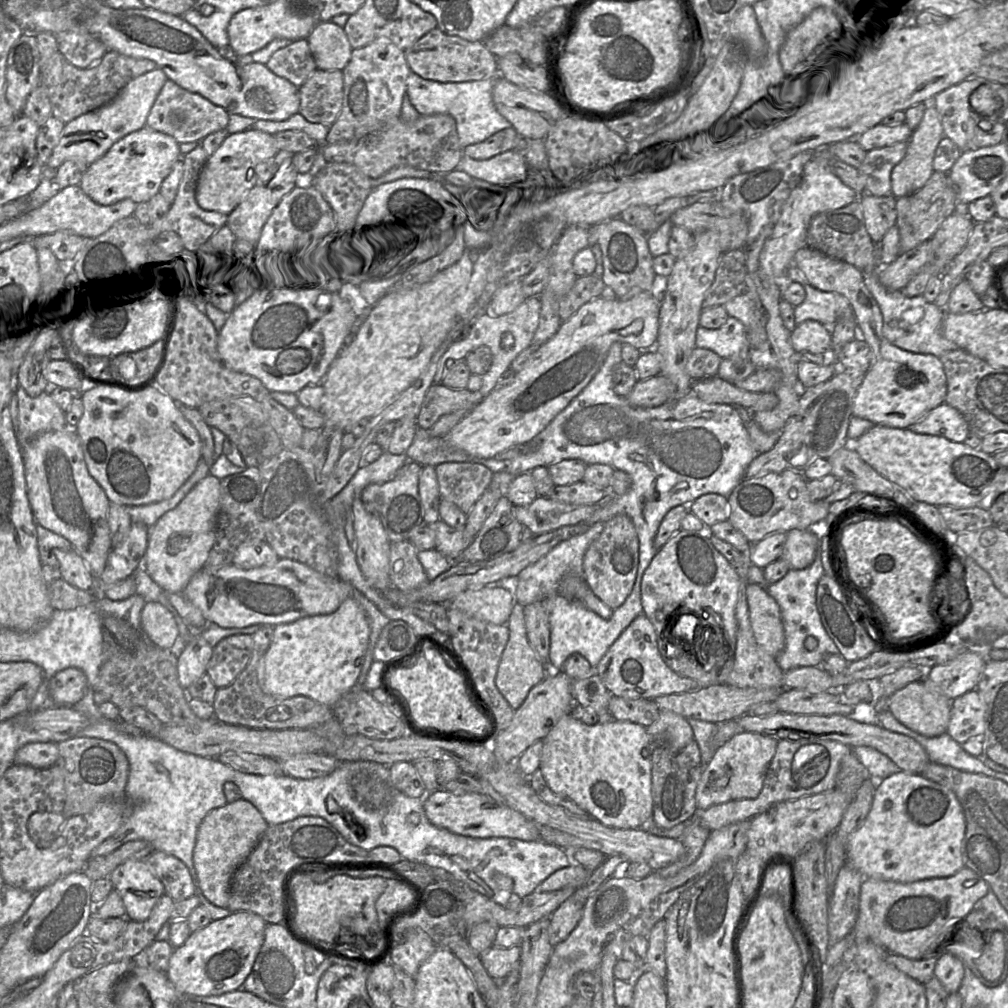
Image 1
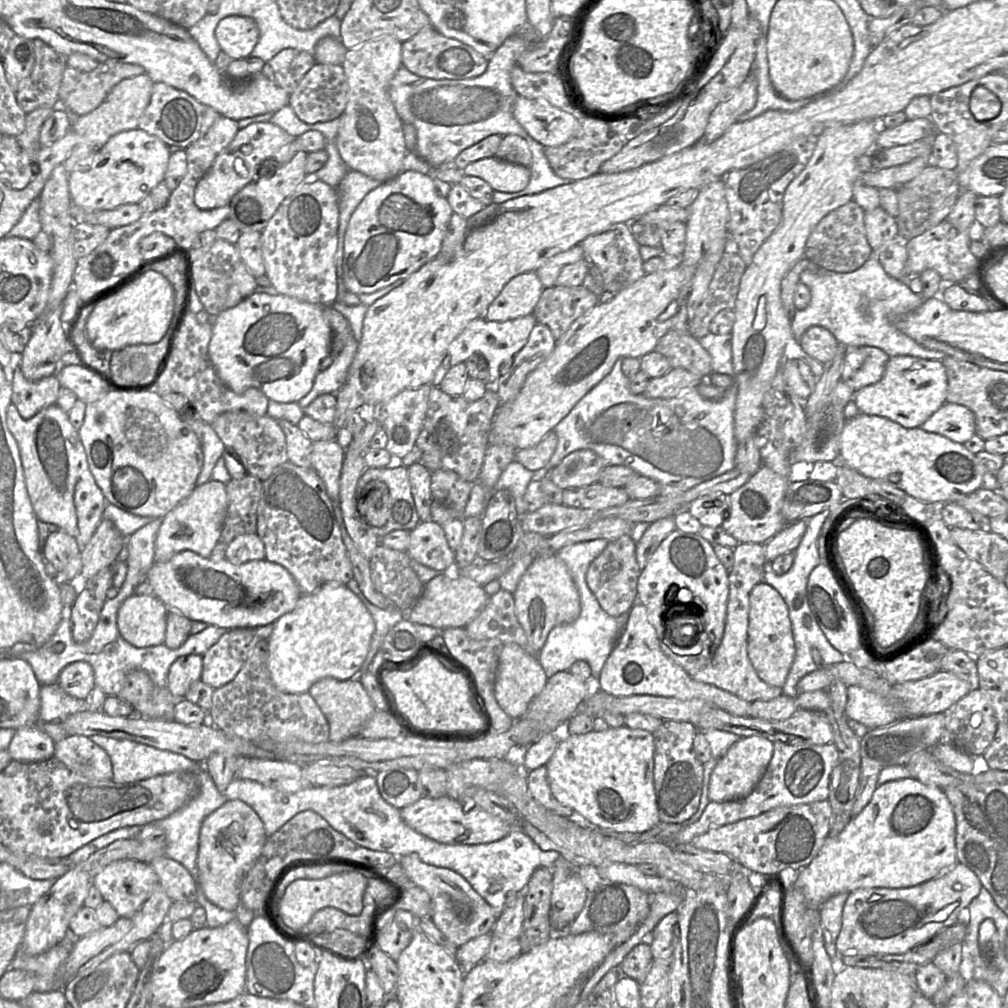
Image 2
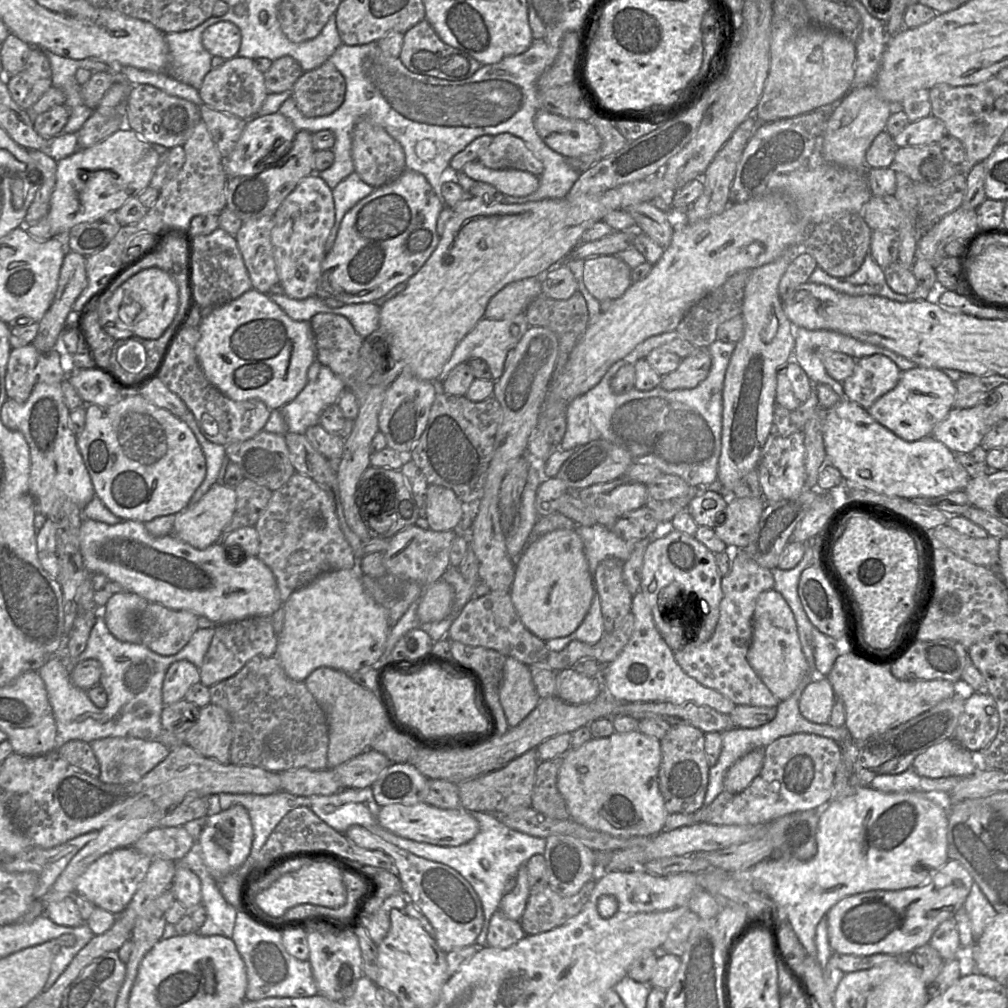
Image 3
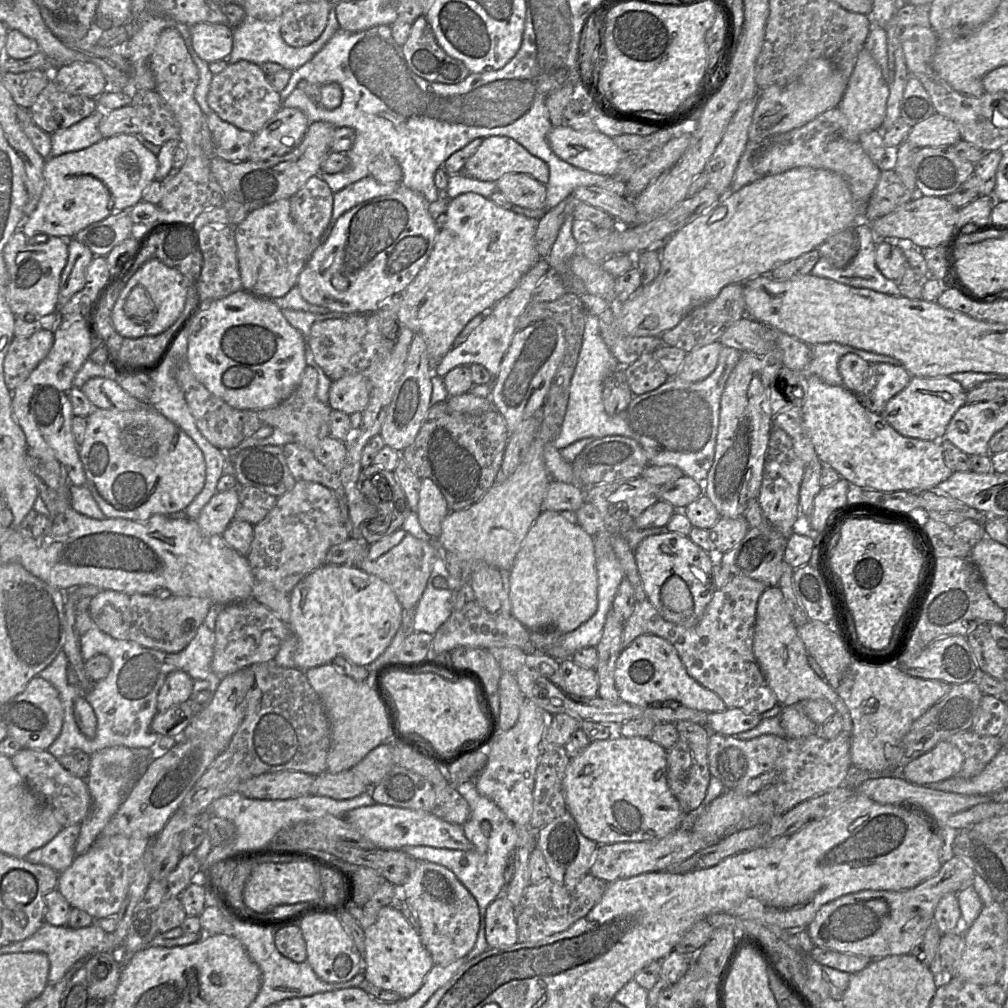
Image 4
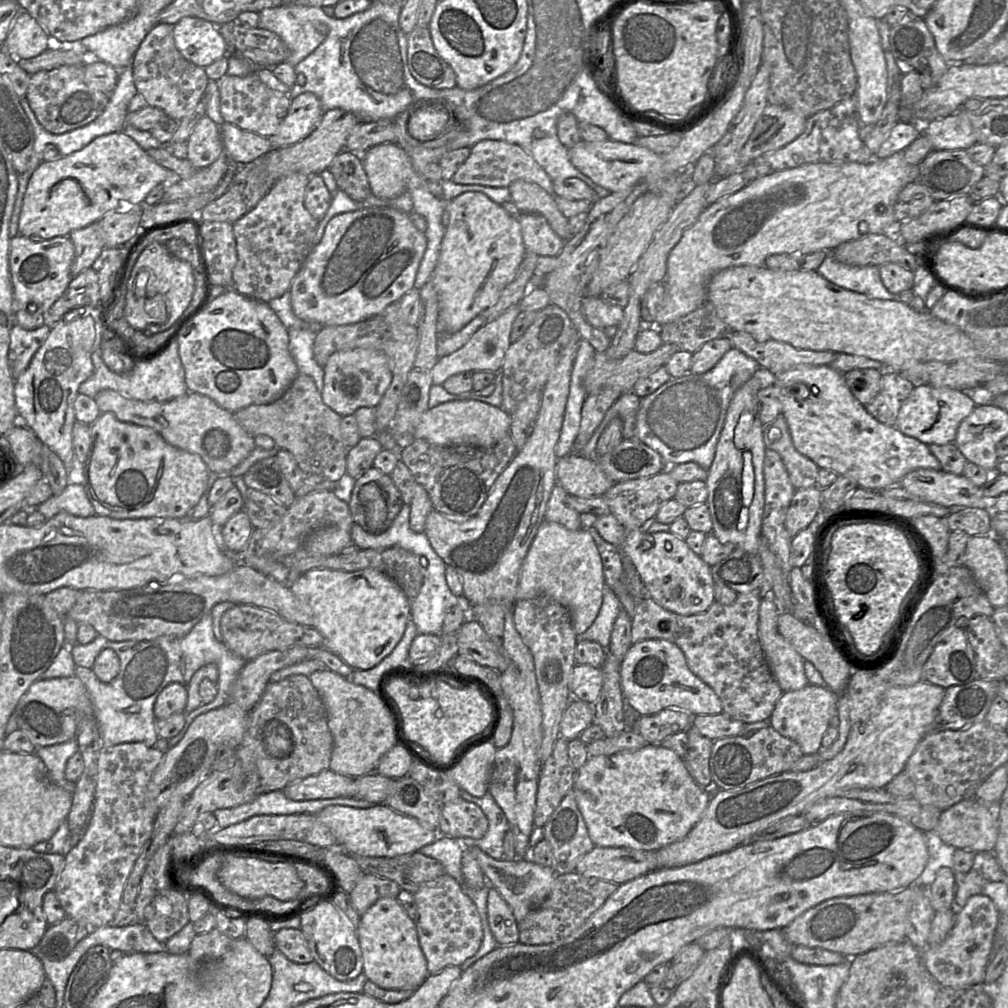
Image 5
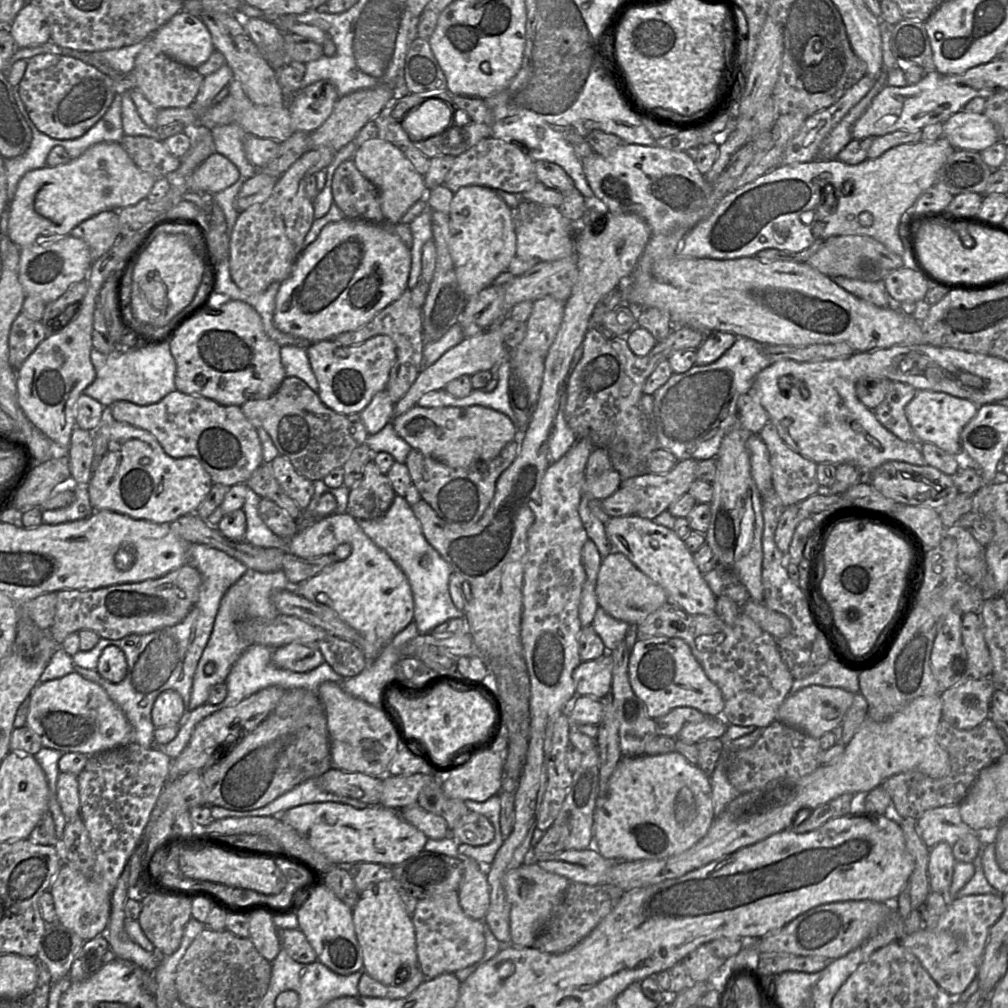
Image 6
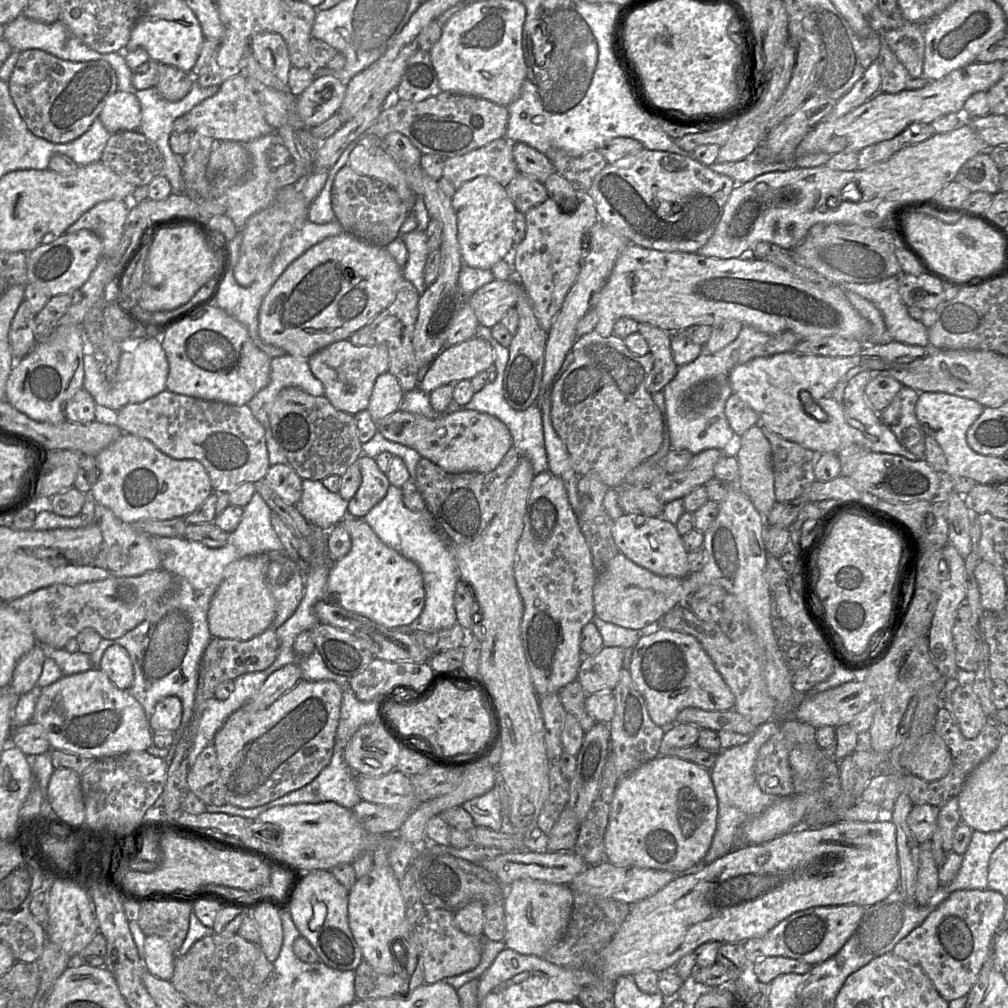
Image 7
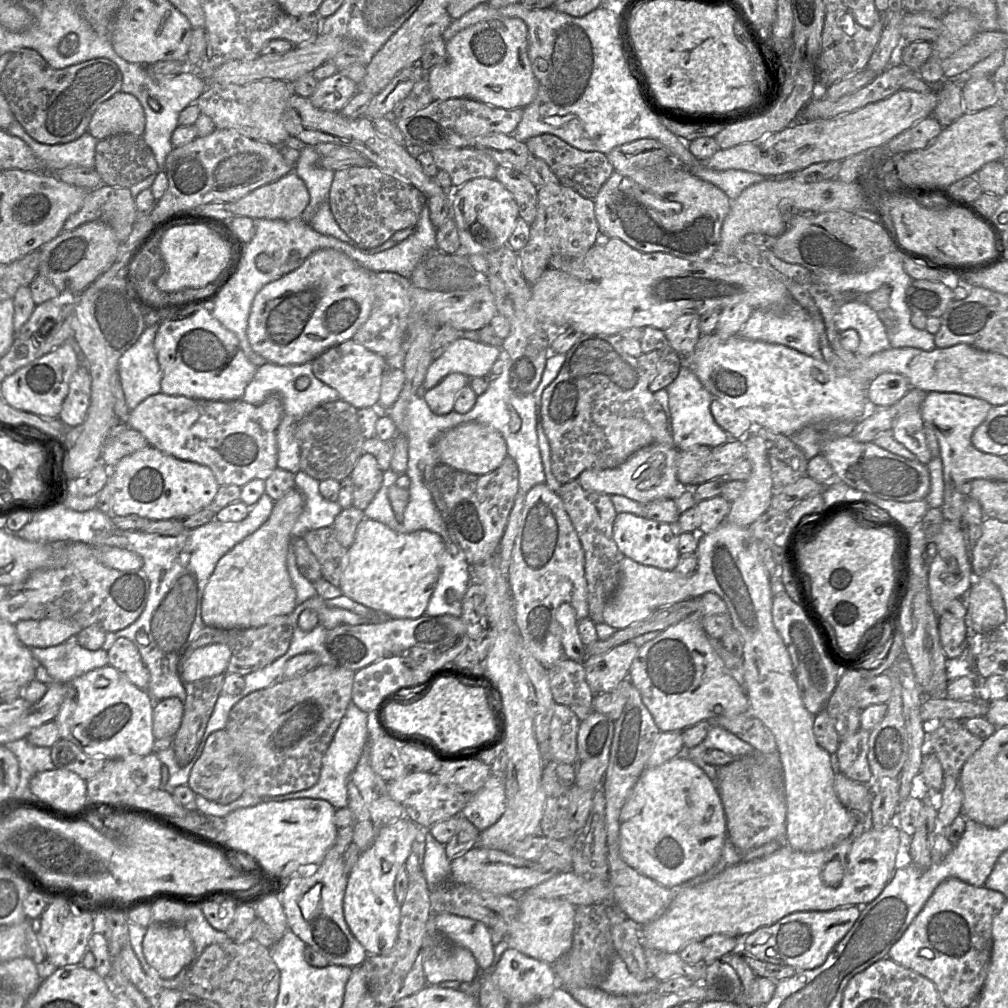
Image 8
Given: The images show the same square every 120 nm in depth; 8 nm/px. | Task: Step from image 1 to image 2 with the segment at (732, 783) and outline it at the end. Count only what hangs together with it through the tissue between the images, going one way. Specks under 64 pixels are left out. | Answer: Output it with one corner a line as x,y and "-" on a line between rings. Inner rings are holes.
758,736
741,737
715,766
709,782
711,802
725,802
750,795
766,771
774,751
772,741

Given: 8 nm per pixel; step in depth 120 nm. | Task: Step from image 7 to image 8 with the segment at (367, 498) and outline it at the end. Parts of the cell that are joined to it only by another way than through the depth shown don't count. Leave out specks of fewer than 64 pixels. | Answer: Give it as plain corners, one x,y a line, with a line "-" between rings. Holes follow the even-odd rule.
363,453
357,460
351,474
353,481
352,506
364,511
382,486
383,472
370,453

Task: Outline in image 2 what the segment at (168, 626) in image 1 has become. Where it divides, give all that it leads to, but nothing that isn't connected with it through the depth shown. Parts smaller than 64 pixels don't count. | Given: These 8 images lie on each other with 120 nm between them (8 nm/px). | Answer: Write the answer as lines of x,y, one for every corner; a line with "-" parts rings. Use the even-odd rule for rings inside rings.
133,594
118,610
119,633
128,643
138,648
163,644
168,610
155,595

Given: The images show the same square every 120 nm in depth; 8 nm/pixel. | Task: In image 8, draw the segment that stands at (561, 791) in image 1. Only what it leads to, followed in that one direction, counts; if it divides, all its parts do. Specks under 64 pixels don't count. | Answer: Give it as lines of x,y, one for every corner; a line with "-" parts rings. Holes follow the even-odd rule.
685,757
645,768
621,809
619,822
622,859
672,890
712,868
727,840
726,815
716,783

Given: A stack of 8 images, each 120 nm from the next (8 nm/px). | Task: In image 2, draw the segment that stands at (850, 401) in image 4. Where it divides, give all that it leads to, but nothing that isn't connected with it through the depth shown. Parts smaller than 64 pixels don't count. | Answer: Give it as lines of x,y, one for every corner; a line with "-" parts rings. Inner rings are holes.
859,413
846,420
839,461
860,474
886,481
923,502
956,502
986,485
986,469
964,444
920,427
905,428
882,416

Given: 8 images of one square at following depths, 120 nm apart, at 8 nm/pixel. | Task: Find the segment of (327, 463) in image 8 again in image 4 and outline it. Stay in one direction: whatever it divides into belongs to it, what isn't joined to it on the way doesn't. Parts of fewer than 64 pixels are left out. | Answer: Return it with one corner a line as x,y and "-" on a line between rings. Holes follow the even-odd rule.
307,365
298,387
285,400
270,408
245,410
245,425
243,426
245,437
254,436
258,429
267,425
292,435
294,442
313,451
321,440
330,436
330,415
332,412
328,403
323,403
317,398
317,385
318,373
313,367

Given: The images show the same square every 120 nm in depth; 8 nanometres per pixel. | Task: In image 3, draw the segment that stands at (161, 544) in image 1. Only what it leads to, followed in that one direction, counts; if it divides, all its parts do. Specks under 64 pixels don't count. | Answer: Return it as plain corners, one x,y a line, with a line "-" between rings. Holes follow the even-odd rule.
217,482
194,506
188,506
175,515
171,534
197,549
205,549
220,540
224,528
233,517
235,508
235,488

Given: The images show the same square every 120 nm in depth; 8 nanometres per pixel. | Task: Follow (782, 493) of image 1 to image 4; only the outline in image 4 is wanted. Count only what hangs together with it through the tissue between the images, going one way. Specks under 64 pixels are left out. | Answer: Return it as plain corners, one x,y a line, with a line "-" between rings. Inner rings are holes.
744,516
734,519
720,517
709,530
709,536
716,551
724,554
738,545
749,529
750,526

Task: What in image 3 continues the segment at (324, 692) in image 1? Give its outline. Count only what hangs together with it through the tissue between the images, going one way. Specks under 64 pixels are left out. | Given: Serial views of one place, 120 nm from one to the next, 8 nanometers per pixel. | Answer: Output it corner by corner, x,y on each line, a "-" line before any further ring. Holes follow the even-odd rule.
358,564
355,570
337,570
318,576
294,591
282,610
284,623
274,657
292,680
304,682
320,667
350,674
374,667
382,659
390,631
388,614
366,593

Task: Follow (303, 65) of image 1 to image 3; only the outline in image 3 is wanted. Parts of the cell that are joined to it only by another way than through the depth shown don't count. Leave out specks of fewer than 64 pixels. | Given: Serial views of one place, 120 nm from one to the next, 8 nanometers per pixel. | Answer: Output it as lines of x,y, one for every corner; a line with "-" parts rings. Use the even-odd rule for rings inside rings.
283,56
272,62
263,74
268,93
277,94
291,90
304,73
301,65
291,56

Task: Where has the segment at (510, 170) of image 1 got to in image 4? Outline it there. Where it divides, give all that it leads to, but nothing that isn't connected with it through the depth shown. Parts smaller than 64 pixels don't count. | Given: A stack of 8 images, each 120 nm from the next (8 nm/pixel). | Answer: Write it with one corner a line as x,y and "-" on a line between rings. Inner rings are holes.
506,173
496,181
500,191
513,205
544,209
546,186
527,173

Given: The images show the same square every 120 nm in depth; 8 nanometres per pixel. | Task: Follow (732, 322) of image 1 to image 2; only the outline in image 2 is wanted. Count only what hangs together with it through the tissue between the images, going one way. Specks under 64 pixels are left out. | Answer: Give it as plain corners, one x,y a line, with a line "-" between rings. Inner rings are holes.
710,332
698,341
711,356
712,373
727,374
734,377
732,332
723,335
715,335

